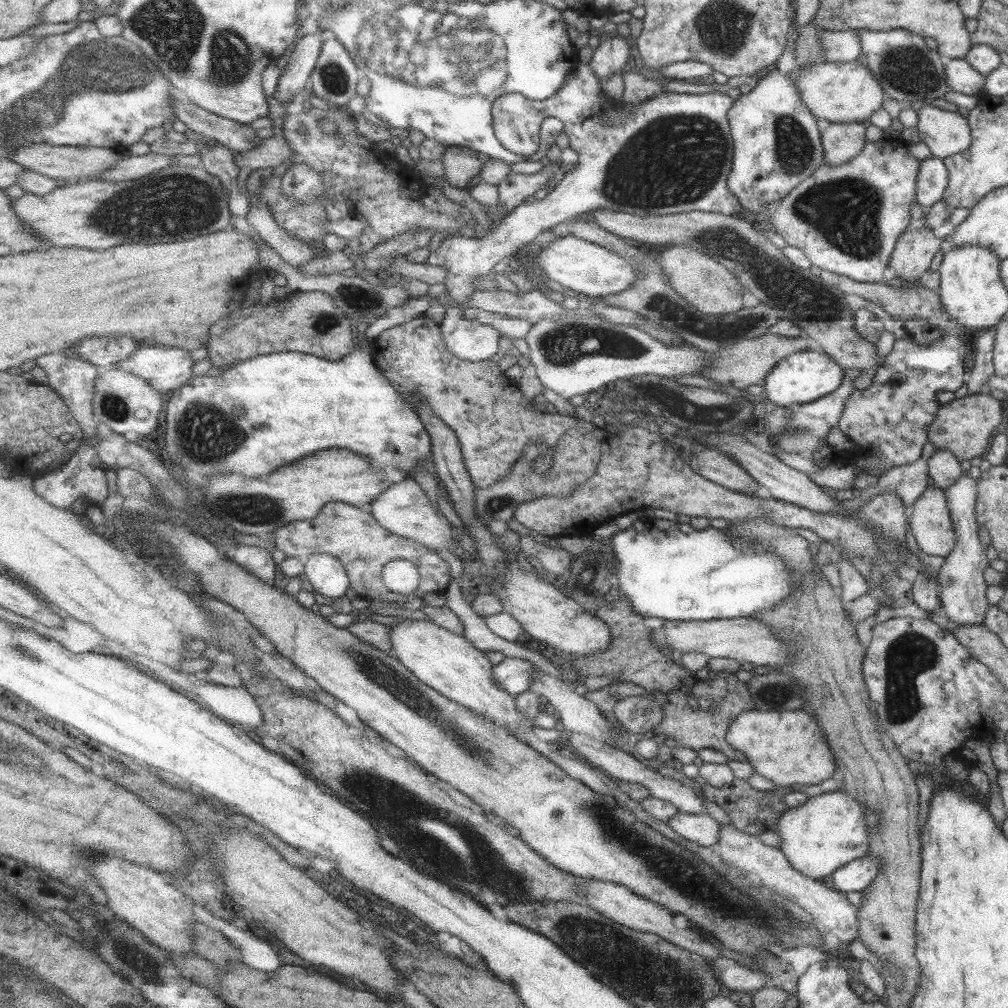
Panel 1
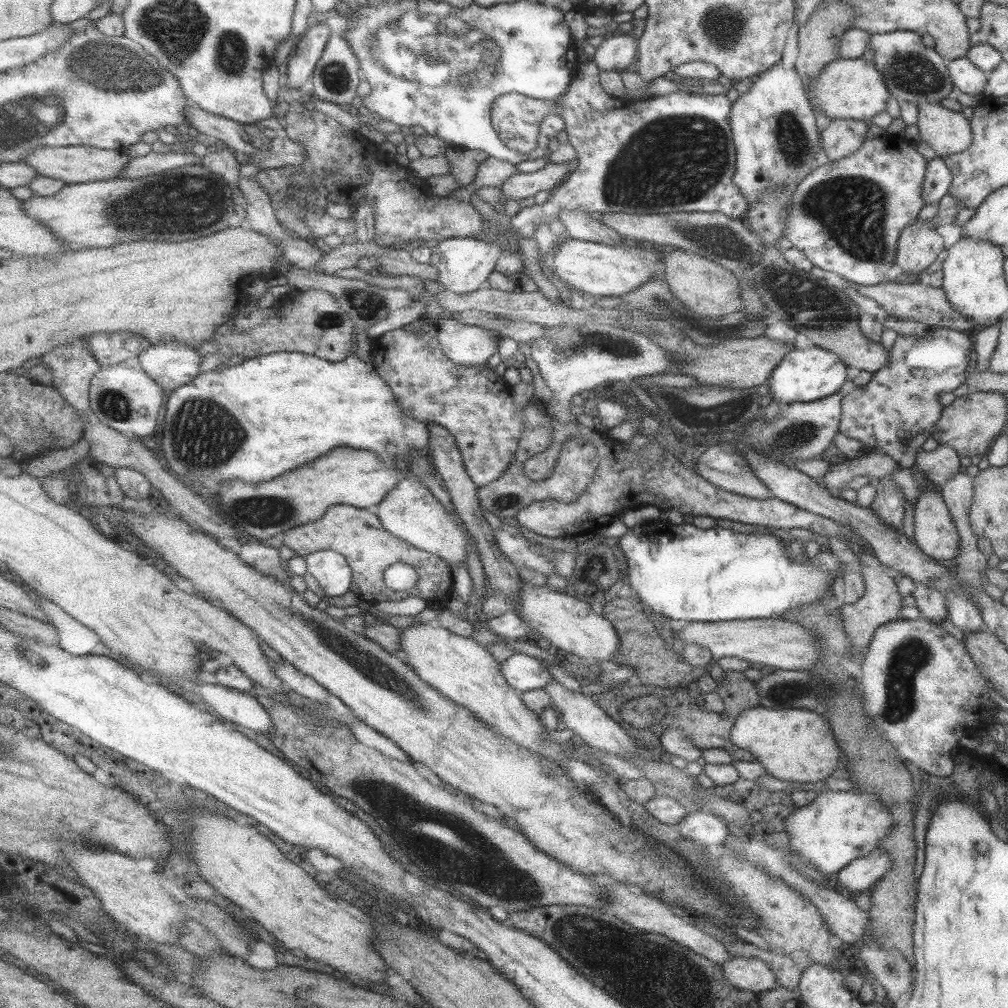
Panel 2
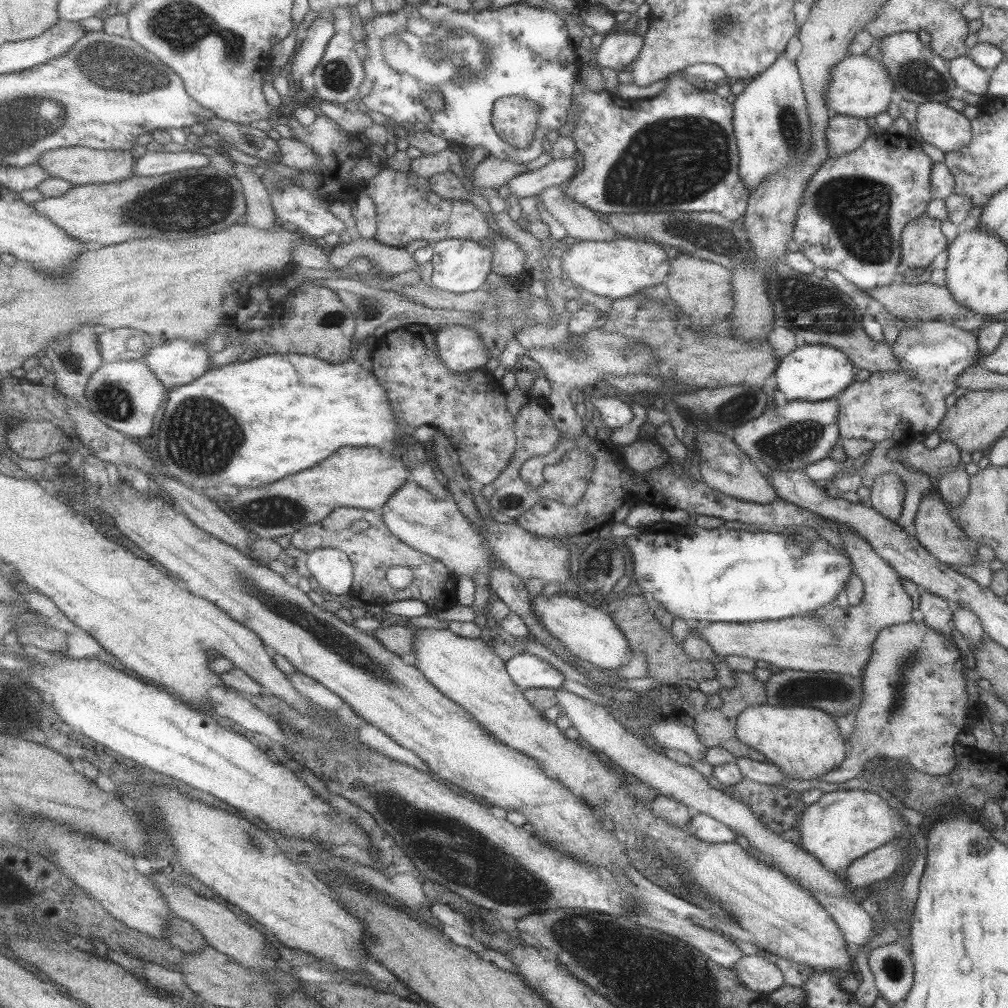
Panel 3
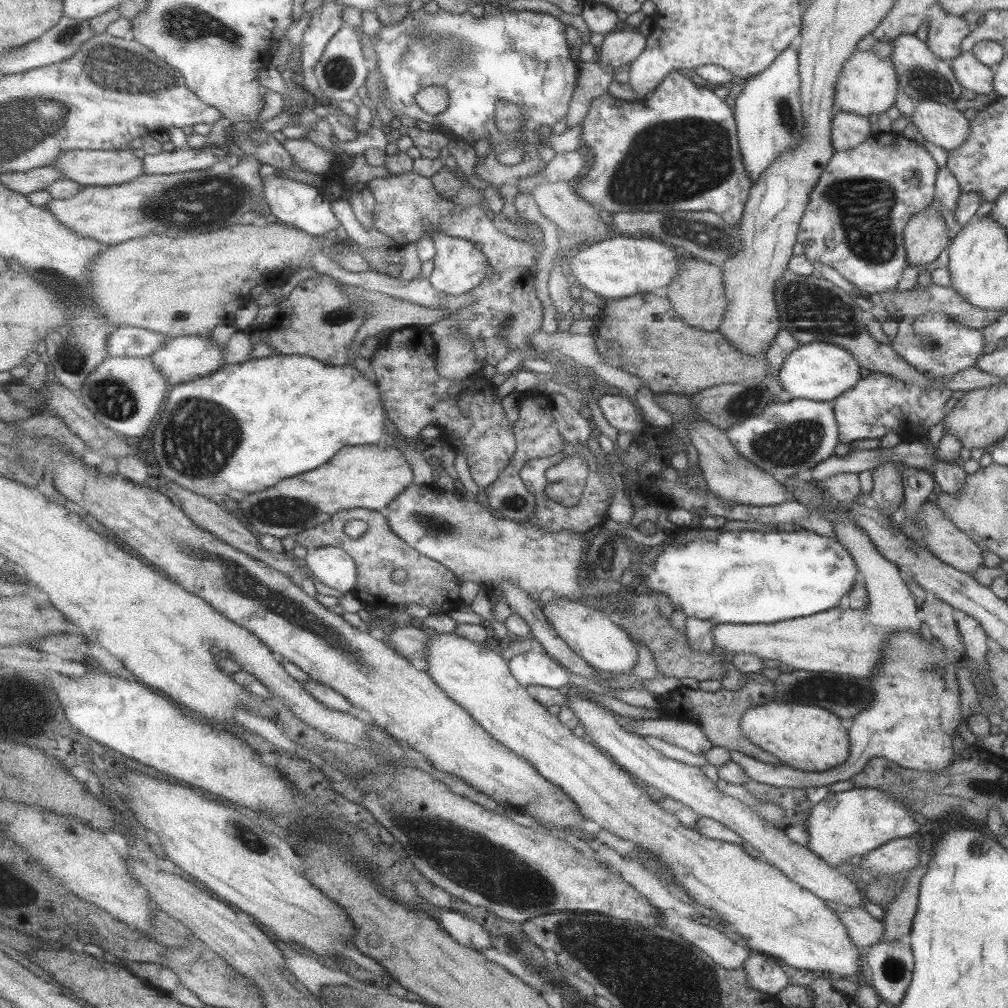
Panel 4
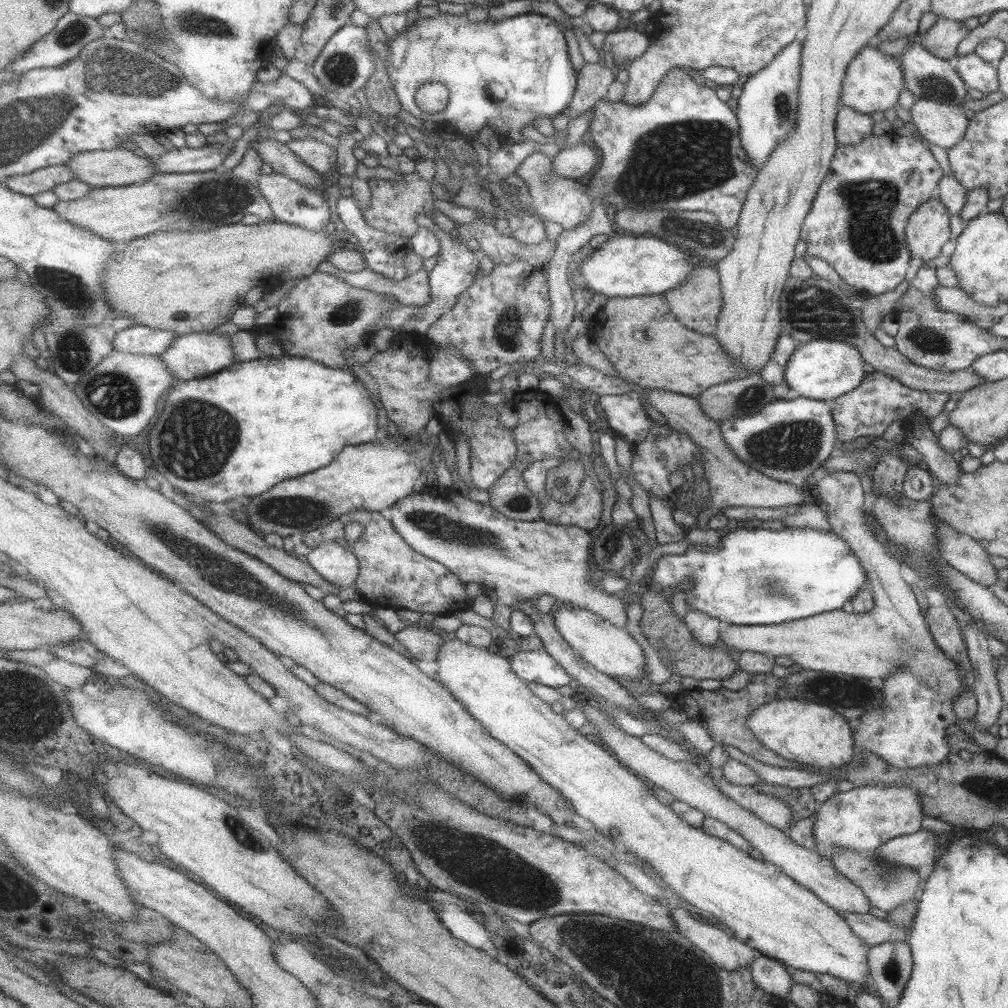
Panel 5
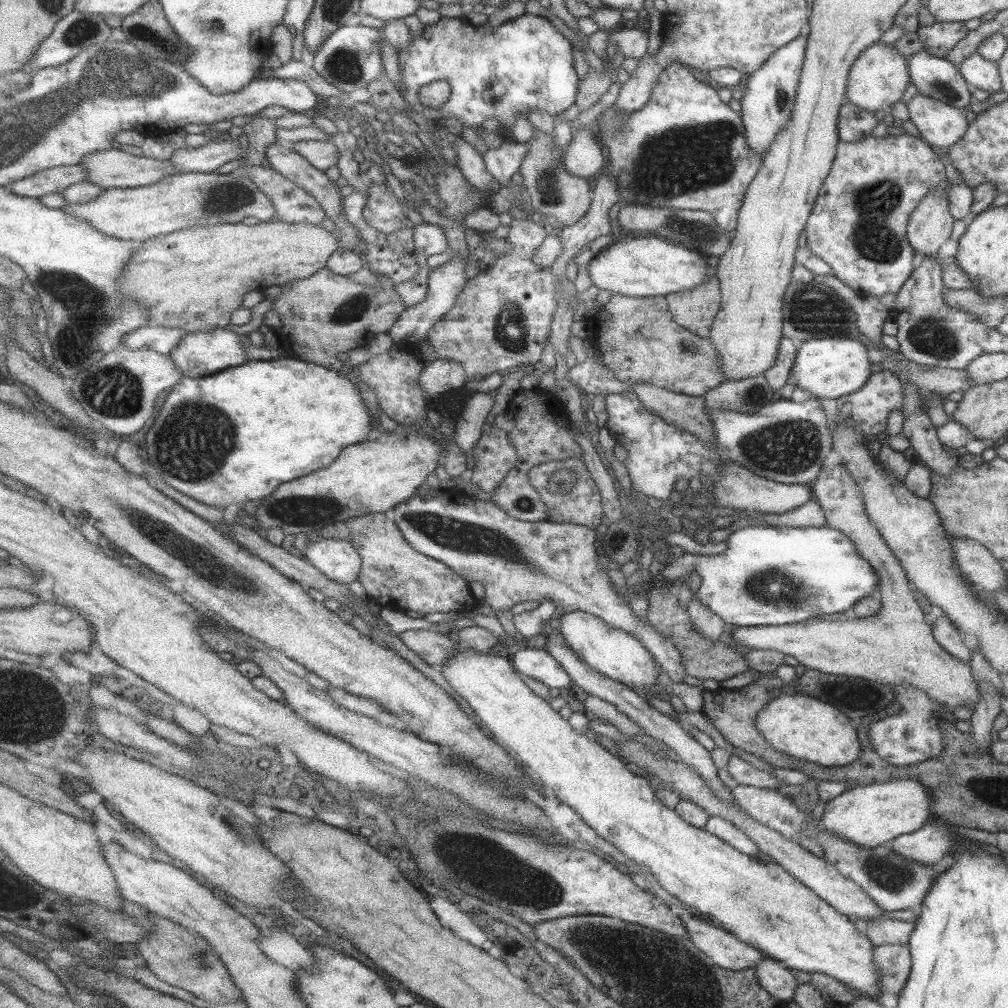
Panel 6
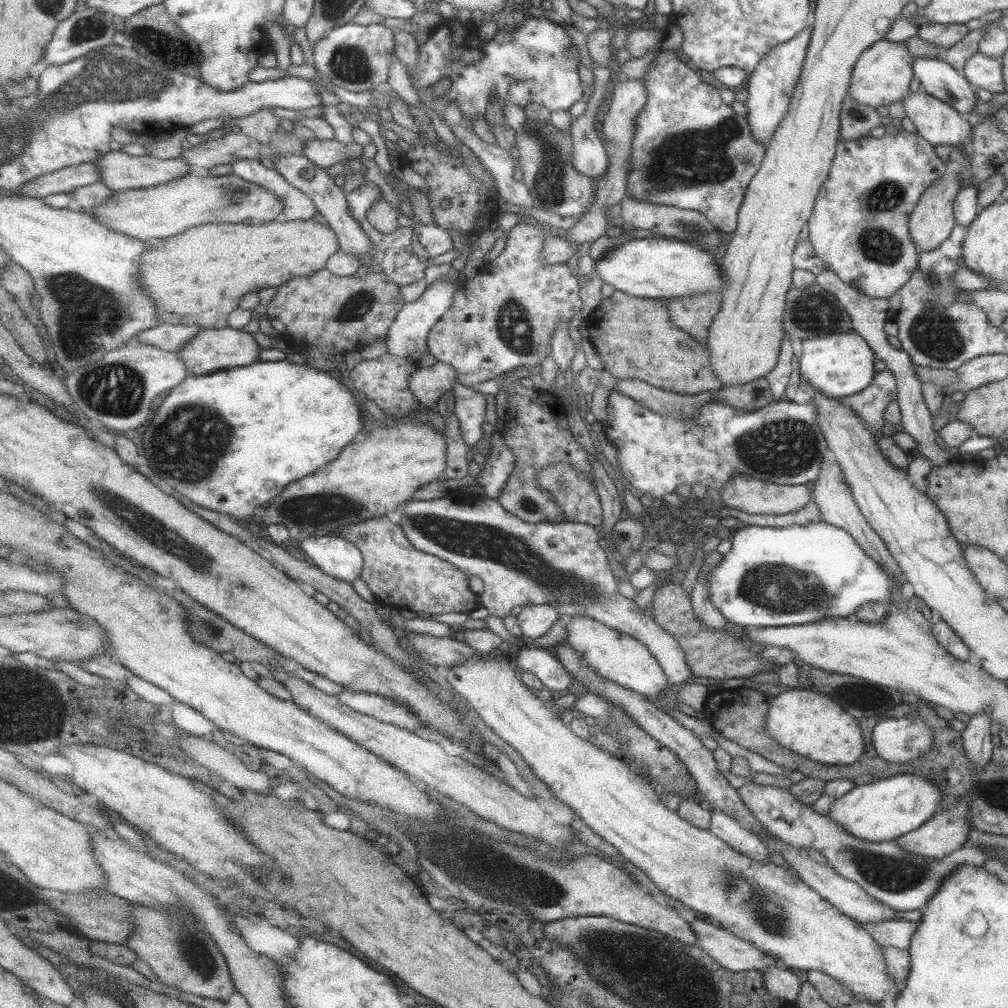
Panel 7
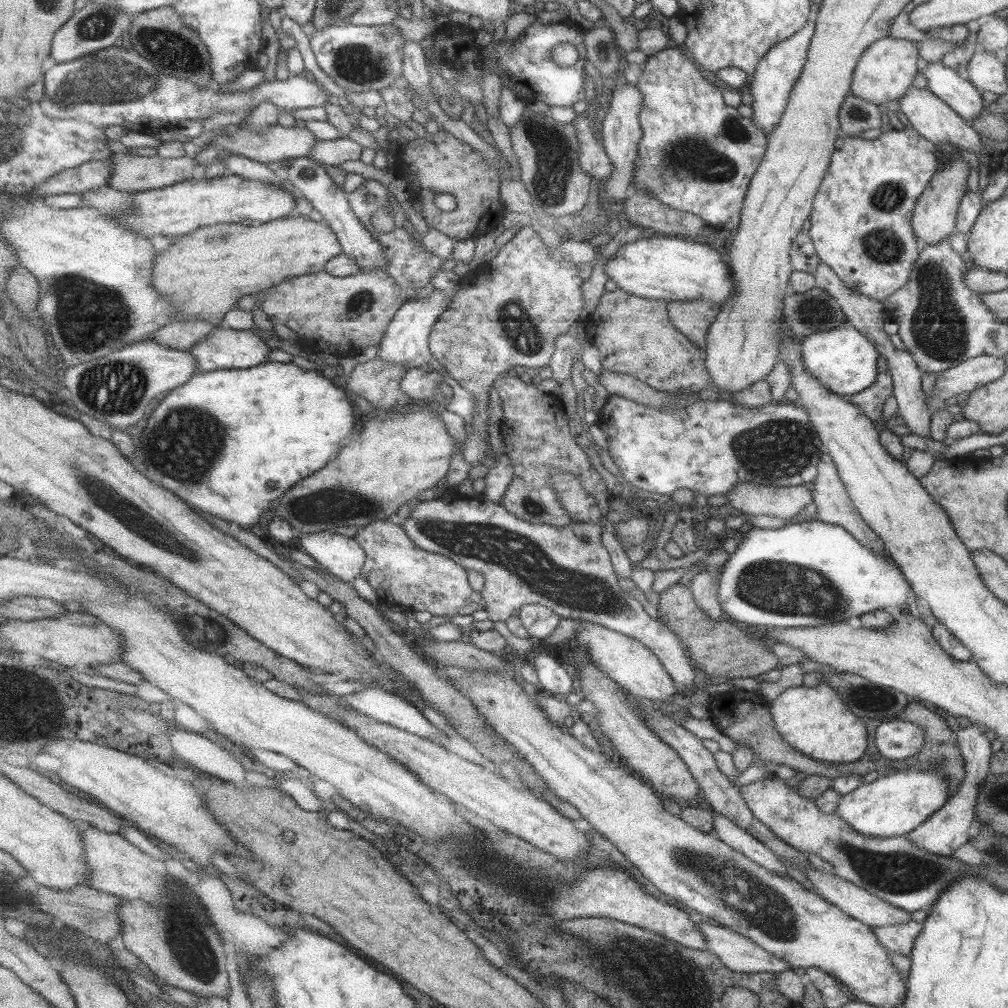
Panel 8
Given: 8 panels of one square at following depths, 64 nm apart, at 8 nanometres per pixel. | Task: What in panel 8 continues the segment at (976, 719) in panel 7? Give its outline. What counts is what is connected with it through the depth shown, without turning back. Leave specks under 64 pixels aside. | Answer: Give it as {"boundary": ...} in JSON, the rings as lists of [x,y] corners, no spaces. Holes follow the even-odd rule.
{"boundary":[[[972,723],[966,728],[960,728],[955,733],[961,750],[961,755],[965,760],[966,778],[958,792],[954,793],[944,803],[944,806],[934,812],[925,822],[918,825],[908,837],[915,846],[922,850],[927,850],[932,854],[940,856],[952,856],[957,848],[966,844],[970,839],[970,828],[976,818],[976,801],[980,783],[990,774],[990,763],[992,752],[992,742],[986,736],[986,729],[978,723]]]}

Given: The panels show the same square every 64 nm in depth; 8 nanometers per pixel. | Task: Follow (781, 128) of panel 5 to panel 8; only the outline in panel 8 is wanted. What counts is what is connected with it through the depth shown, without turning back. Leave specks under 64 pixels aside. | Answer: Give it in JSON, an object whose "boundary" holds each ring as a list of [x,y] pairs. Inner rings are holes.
{"boundary":[[[809,20],[790,38],[781,40],[774,45],[762,60],[758,62],[755,72],[752,74],[753,80],[750,83],[750,93],[754,97],[754,101],[751,104],[754,111],[753,122],[755,125],[760,125],[766,131],[766,134],[774,131],[774,127],[780,123],[780,118],[786,111],[792,88],[796,85],[806,65],[807,52],[814,34],[815,22]]]}

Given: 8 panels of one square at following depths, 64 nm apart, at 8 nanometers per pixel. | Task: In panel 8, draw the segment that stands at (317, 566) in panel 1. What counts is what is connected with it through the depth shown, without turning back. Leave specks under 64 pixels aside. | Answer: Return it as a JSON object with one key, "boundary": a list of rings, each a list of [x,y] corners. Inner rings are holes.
{"boundary":[[[336,532],[310,533],[302,538],[302,547],[306,553],[323,565],[324,570],[351,583],[358,576],[363,576],[369,557],[356,538]]]}

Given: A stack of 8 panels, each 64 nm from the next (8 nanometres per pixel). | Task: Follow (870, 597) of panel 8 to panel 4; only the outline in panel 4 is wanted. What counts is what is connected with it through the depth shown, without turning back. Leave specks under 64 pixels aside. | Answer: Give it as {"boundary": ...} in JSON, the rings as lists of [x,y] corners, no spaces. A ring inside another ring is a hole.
{"boundary":[[[740,530],[740,532],[720,532],[716,536],[714,542],[705,540],[704,538],[694,538],[694,541],[684,539],[684,542],[680,546],[674,546],[674,544],[662,543],[662,550],[658,554],[658,558],[654,560],[653,564],[644,566],[640,562],[640,575],[644,577],[644,584],[654,593],[662,593],[668,595],[670,602],[674,604],[674,609],[680,608],[687,618],[701,618],[702,620],[711,620],[716,623],[730,623],[730,624],[768,624],[778,621],[805,617],[810,615],[816,615],[817,613],[826,611],[832,606],[840,606],[841,598],[846,594],[850,594],[854,583],[860,579],[858,574],[858,567],[854,563],[852,556],[842,547],[842,544],[837,539],[832,539],[824,536],[820,536],[814,532],[808,530],[802,530],[802,532],[790,532],[785,530],[783,532],[757,532],[757,530]]]}

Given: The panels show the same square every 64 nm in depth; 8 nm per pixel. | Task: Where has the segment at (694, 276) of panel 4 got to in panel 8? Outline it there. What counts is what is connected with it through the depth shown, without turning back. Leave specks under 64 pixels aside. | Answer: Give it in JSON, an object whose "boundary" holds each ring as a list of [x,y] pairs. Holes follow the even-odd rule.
{"boundary":[[[694,299],[669,301],[667,309],[674,328],[705,350],[707,335],[719,306],[708,299]]]}

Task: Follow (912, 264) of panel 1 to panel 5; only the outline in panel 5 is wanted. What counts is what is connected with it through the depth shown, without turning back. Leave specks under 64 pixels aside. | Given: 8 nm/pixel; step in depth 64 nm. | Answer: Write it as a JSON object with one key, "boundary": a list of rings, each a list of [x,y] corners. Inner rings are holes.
{"boundary":[[[936,194],[910,215],[905,237],[911,258],[928,262],[936,258],[950,240],[950,214]]]}

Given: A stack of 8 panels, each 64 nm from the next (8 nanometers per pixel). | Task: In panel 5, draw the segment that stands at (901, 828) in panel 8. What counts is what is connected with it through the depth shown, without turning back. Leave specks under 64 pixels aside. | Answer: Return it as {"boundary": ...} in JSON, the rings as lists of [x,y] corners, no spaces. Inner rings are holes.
{"boundary":[[[872,786],[854,787],[849,791],[835,792],[821,804],[813,824],[817,853],[824,858],[833,858],[839,848],[849,848],[865,853],[876,851],[881,844],[897,836],[914,834],[922,830],[921,798],[909,786]]]}

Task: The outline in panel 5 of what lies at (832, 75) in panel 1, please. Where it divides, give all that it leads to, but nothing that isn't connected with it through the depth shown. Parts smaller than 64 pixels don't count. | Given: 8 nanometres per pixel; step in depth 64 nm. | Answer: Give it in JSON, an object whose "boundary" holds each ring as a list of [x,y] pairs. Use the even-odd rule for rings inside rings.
{"boundary":[[[862,48],[858,56],[850,62],[844,82],[842,82],[842,98],[840,106],[850,106],[854,111],[870,115],[874,112],[885,113],[897,105],[900,92],[906,88],[904,73],[900,67],[900,58],[889,56],[879,48]]]}

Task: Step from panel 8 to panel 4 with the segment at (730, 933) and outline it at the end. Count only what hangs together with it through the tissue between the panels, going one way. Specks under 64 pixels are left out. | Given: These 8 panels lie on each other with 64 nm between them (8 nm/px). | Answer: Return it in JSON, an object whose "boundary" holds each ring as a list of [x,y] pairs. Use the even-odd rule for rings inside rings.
{"boundary":[[[676,910],[660,911],[659,925],[682,935],[682,938],[692,942],[696,948],[702,949],[722,968],[740,968],[752,954],[752,950],[748,946],[734,942],[721,930],[682,918]]]}

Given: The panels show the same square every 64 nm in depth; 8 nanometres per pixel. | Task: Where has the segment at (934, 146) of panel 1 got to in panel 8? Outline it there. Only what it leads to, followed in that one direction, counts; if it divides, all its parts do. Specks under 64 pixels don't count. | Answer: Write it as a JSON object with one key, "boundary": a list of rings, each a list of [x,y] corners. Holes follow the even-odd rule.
{"boundary":[[[912,86],[906,92],[906,95],[900,98],[899,102],[900,111],[907,116],[914,130],[916,130],[920,136],[926,138],[926,140],[933,142],[935,145],[948,142],[964,150],[970,157],[983,153],[983,146],[981,146],[979,137],[980,134],[974,130],[967,120],[958,116],[948,104],[938,99],[929,89],[919,90]]]}

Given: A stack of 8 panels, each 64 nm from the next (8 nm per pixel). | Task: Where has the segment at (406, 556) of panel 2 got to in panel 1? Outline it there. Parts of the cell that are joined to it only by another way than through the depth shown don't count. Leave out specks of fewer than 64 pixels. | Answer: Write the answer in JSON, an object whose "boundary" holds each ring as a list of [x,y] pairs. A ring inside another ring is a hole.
{"boundary":[[[334,501],[325,504],[323,511],[316,518],[299,520],[282,529],[272,532],[276,545],[287,558],[302,558],[308,562],[313,555],[332,554],[344,561],[351,576],[353,589],[360,597],[377,602],[398,602],[406,604],[412,601],[412,595],[393,592],[385,583],[384,570],[392,560],[410,560],[421,568],[423,581],[420,591],[414,596],[423,598],[428,593],[446,594],[452,582],[452,566],[440,554],[436,554],[424,544],[394,534],[386,529],[381,521],[368,508]]]}

